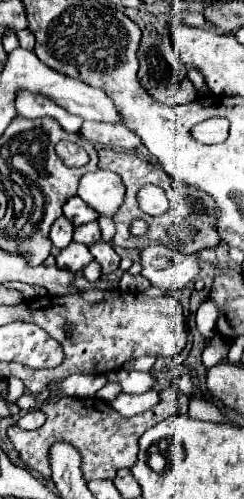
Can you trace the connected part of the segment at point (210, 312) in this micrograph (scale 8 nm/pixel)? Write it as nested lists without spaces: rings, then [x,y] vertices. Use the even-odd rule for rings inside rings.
[[[203,302],[197,310],[197,330],[207,338],[211,340],[215,336],[215,322],[217,322],[217,316],[219,316],[219,310],[215,306],[215,302]]]

